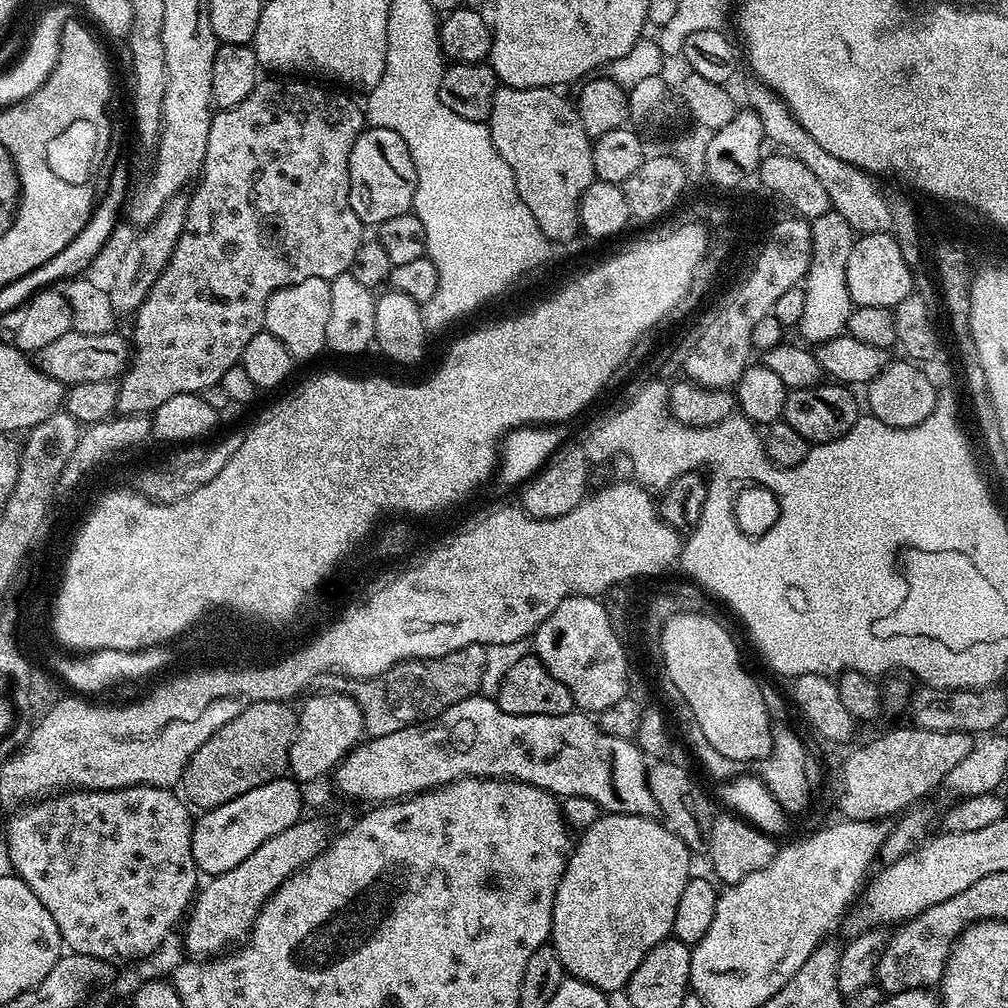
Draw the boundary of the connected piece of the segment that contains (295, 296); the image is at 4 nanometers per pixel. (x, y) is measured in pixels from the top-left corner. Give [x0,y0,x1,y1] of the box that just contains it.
[264,278,330,360]

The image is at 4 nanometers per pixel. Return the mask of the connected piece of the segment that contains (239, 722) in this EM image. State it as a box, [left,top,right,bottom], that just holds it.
[178,700,298,810]

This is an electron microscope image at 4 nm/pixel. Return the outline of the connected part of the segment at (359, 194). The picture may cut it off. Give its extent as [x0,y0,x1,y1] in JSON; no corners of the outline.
[350,127,416,226]

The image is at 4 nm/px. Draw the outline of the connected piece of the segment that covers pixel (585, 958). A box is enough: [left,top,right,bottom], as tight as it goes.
[550,812,694,994]

